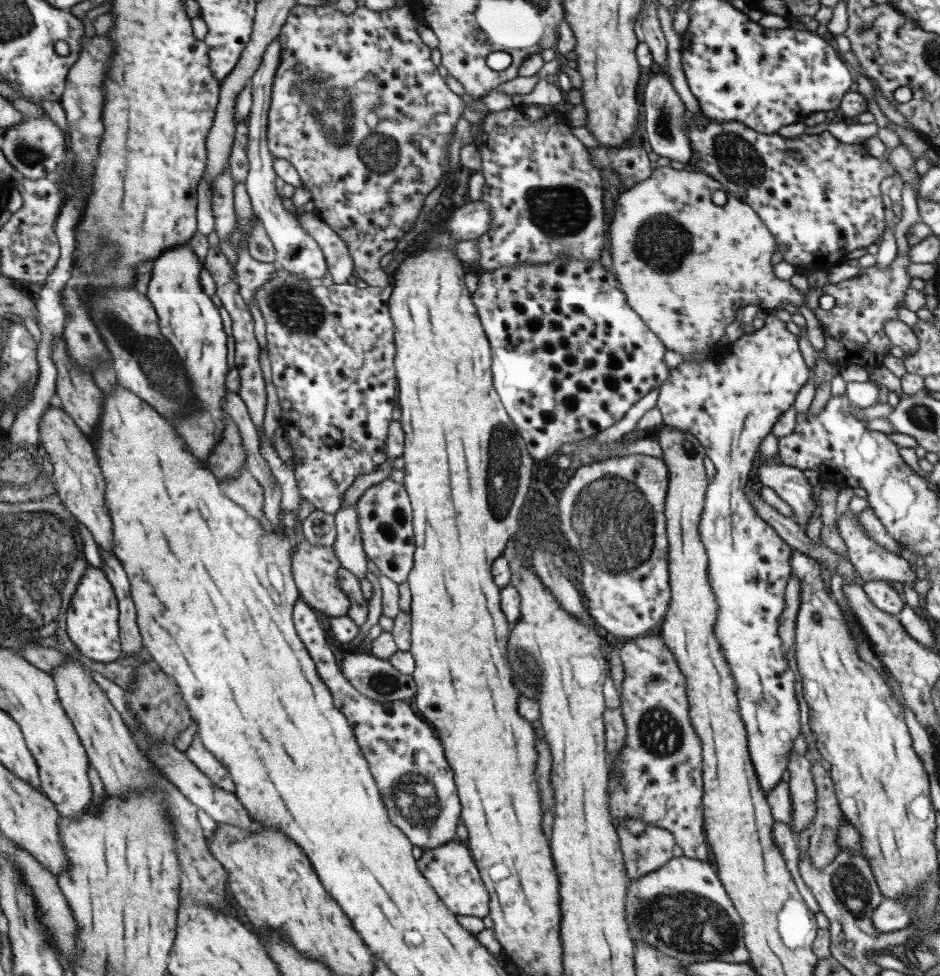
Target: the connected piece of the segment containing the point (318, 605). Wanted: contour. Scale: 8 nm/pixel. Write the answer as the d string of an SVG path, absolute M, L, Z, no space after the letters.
M308 539L300 542L291 556L291 570L295 581L300 600L309 604L313 609L319 610L328 617L347 616L350 610L350 598L338 584L338 570L340 560L332 544L316 545Z

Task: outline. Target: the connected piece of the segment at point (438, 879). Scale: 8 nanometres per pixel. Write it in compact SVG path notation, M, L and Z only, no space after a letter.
M450 842L433 849L422 851L422 856L416 861L416 866L432 890L438 894L438 898L444 906L456 916L476 916L483 919L489 913L489 892L486 888L472 858L469 848L461 843Z

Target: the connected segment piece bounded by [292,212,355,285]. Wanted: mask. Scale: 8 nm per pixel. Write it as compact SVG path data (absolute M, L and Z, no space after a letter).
M295 213L295 220L318 243L324 253L328 272L332 275L336 285L348 284L352 272L355 270L353 258L346 243L313 213Z

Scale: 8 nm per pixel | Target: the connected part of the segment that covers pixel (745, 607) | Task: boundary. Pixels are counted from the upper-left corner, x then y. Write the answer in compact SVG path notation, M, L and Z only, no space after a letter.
M765 313L765 323L760 329L756 329L753 333L744 333L740 338L729 346L723 348L718 347L715 355L718 358L710 361L699 361L696 362L682 362L672 370L670 370L670 376L664 384L659 387L659 395L657 398L656 406L659 408L663 423L674 429L680 429L682 431L688 431L692 433L699 441L700 444L706 449L706 454L710 460L714 463L716 468L716 474L714 476L714 481L708 484L706 490L706 498L704 498L704 512L702 512L702 520L700 520L700 538L704 547L706 547L706 555L709 559L709 582L712 588L713 594L716 596L716 601L718 605L717 622L715 627L715 636L720 641L720 649L724 651L724 658L728 661L730 669L732 669L732 677L736 679L736 691L737 698L739 699L739 711L742 721L744 721L744 726L746 727L748 750L756 770L756 776L762 786L762 790L767 794L776 786L776 784L782 781L782 774L786 772L789 756L793 750L794 739L800 735L800 708L798 702L795 698L794 685L796 682L796 674L791 670L790 665L786 658L784 658L784 653L782 650L782 640L778 636L778 619L782 615L782 611L785 606L785 589L791 577L791 567L790 558L792 553L792 548L789 544L786 544L776 531L762 520L757 515L757 512L752 508L752 503L746 498L746 493L744 493L744 486L749 483L749 476L754 473L754 458L759 454L760 443L764 440L764 437L768 436L771 432L774 423L790 409L790 406L794 404L794 399L796 394L804 384L806 384L809 378L808 364L806 360L802 357L801 351L799 350L799 337L792 334L790 330L786 327L786 323L776 317L775 314Z

